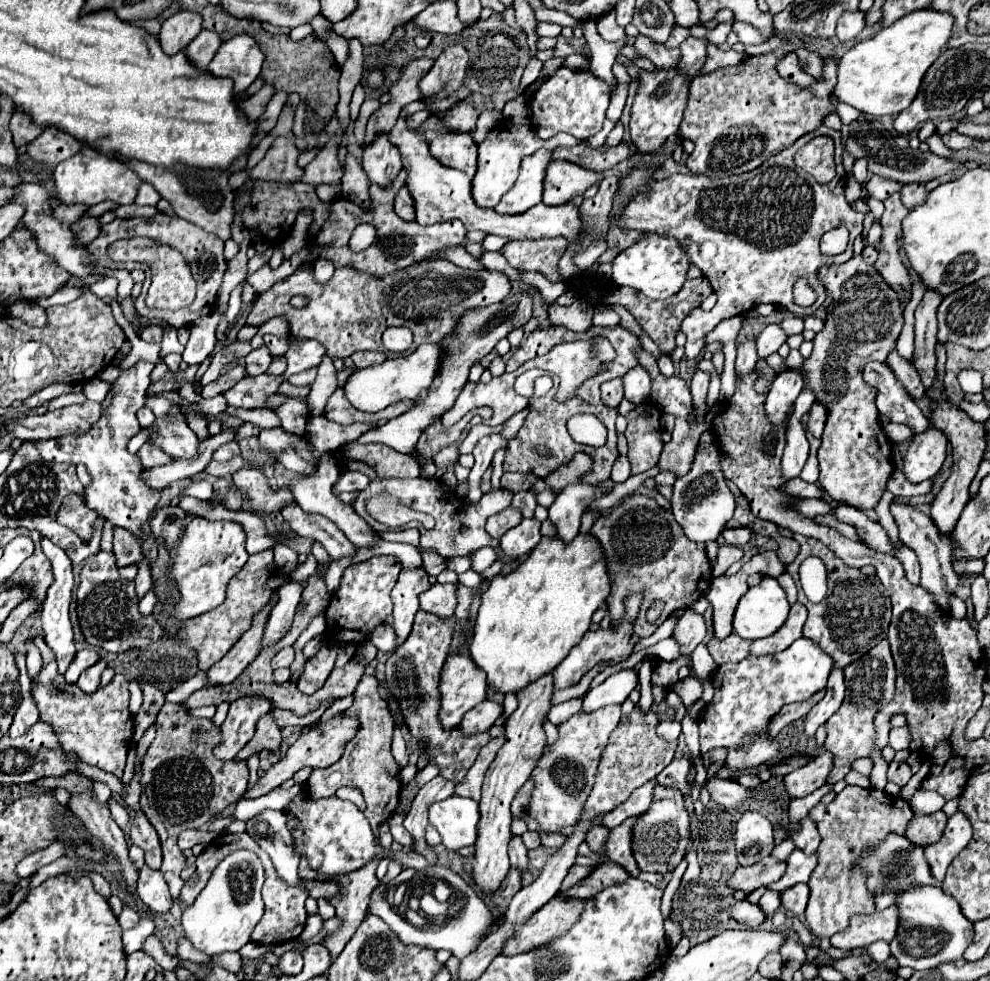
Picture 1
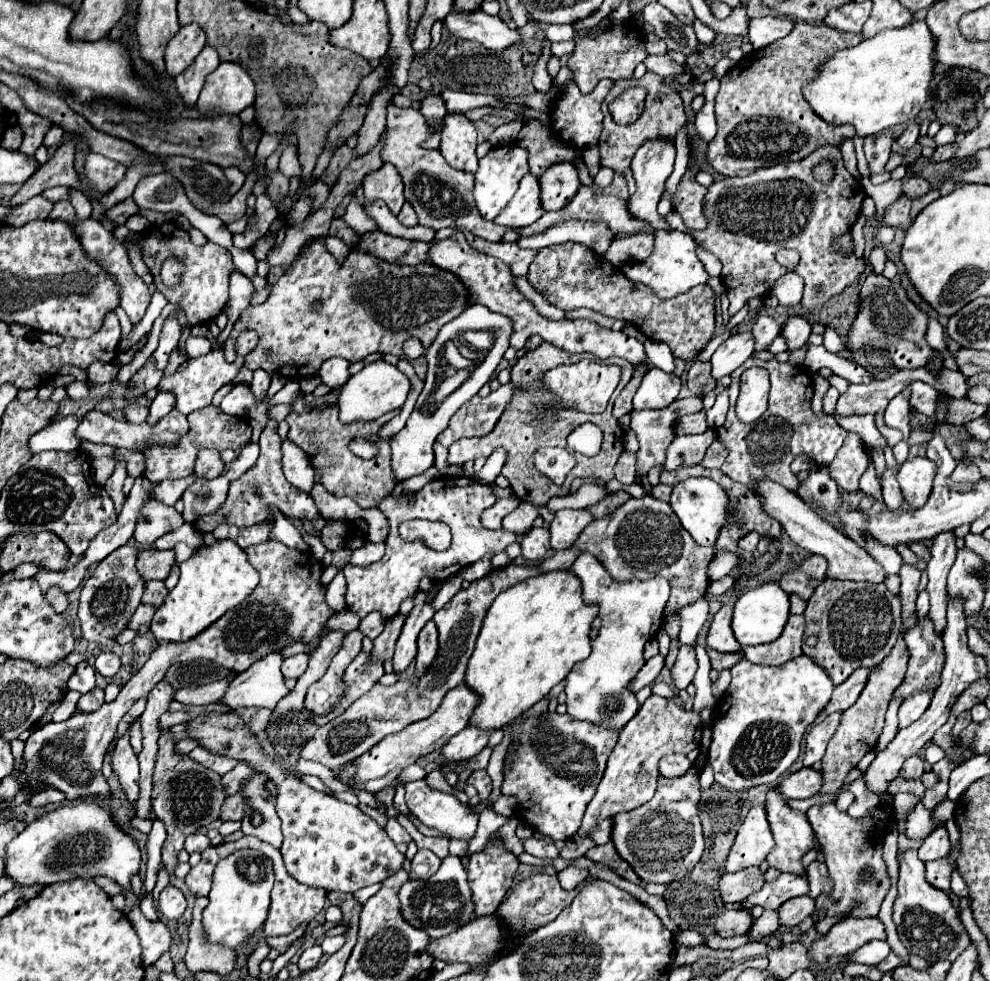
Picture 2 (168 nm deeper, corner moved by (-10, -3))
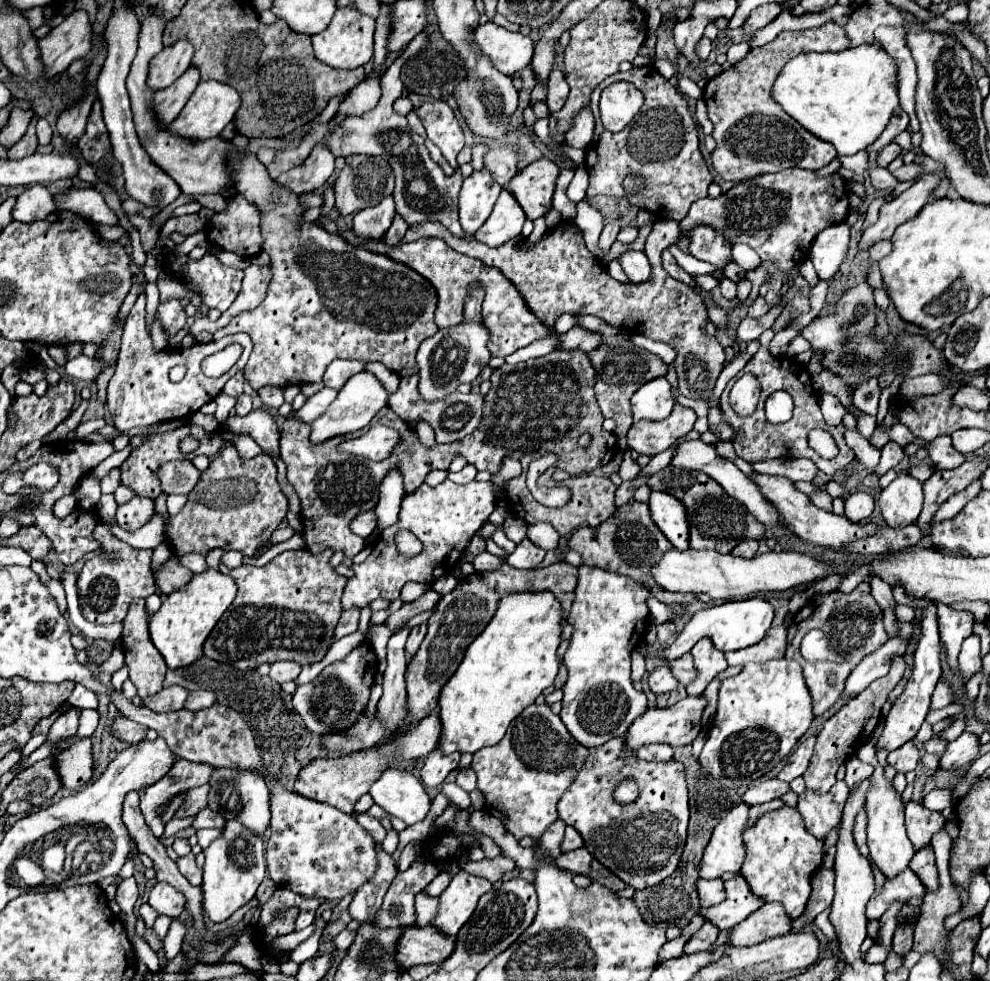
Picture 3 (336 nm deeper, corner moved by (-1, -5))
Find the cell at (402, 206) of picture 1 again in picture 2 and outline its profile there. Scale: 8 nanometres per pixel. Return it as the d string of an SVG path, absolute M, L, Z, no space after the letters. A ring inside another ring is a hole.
M408 201L404 203L402 211L398 213L398 221L402 225L406 225L406 227L416 227L418 225L418 217L416 217L416 213L414 213L414 209L412 209L412 205Z

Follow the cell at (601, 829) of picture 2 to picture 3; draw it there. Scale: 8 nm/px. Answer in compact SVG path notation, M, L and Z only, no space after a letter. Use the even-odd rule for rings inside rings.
M567 827L565 829L565 837L563 837L559 847L561 847L561 851L573 851L573 849L583 847L583 839L581 839L581 835L573 827Z

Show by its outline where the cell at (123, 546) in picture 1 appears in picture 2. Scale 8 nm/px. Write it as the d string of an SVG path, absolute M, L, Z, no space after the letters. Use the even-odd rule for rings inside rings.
M140 549L136 569L138 573L148 579L160 579L164 581L170 573L170 567L174 563L174 551L158 551L158 549Z

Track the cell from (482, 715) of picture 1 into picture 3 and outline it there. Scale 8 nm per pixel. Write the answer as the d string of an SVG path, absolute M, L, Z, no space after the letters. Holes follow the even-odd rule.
M433 749L427 759L425 765L421 769L421 781L425 783L425 787L439 787L445 777L457 767L459 763L459 753L451 753L451 755L441 755L439 749Z

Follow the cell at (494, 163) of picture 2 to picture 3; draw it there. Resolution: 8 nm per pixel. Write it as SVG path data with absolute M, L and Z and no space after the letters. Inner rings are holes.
M487 169L475 171L463 181L459 193L459 223L467 235L473 235L487 221L499 193L501 185L493 181Z

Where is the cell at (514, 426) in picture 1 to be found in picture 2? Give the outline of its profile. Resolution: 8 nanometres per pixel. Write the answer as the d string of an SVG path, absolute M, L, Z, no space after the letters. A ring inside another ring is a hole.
M504 448L496 449L486 460L482 470L475 475L479 482L490 484L500 475L506 462L507 452Z

